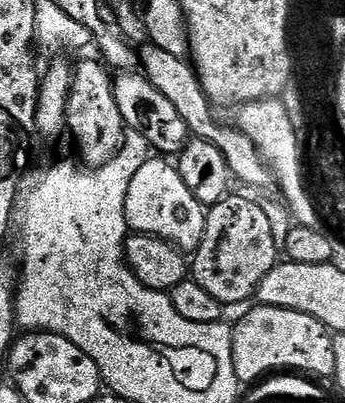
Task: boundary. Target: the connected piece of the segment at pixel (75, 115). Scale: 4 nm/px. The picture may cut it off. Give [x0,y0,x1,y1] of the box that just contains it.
[68,59,126,169]

